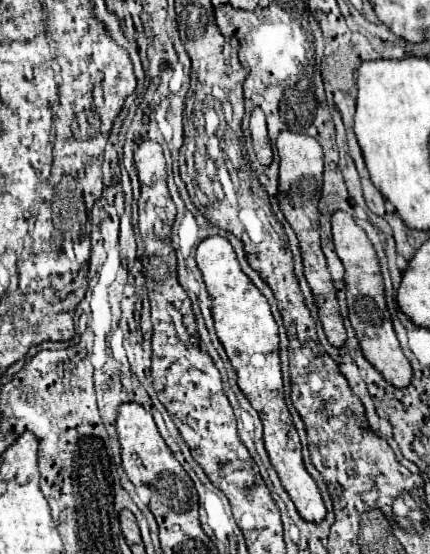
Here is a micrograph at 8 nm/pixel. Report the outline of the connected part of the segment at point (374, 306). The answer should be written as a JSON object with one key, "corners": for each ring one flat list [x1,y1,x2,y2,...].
{"corners":[[335,212,331,216,333,226,333,242,337,256,345,266,345,286,347,286,347,306,349,306,349,320,357,332,359,344,363,348,365,358,391,382,395,388,405,388,411,384,413,368,405,358,399,340,395,336,389,310,385,306,385,290,379,260,375,254,373,244,369,242,367,234,355,224,355,220,347,212]]}

